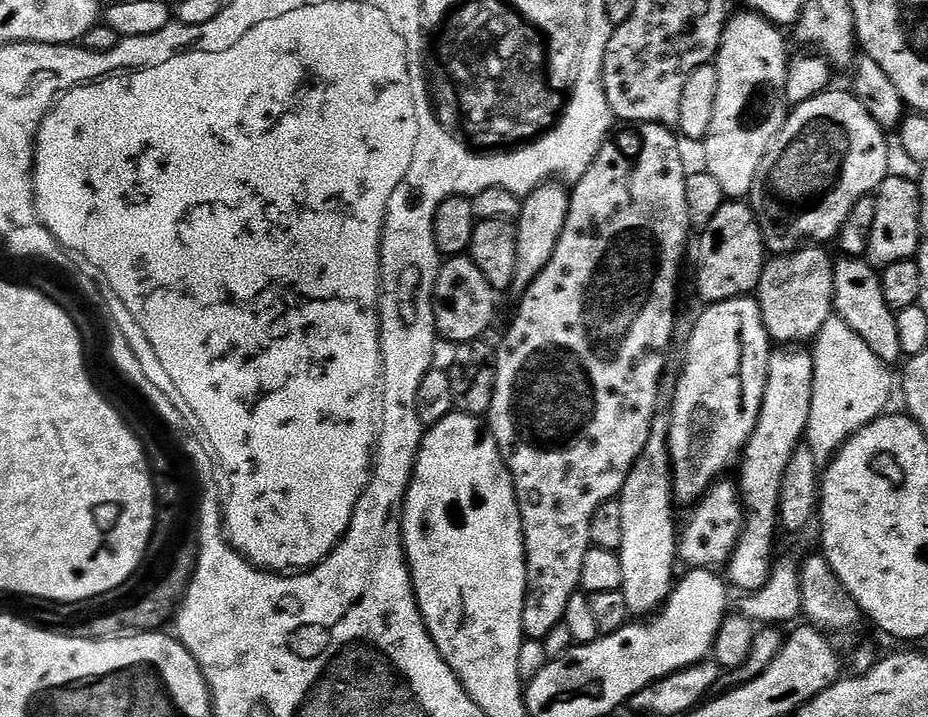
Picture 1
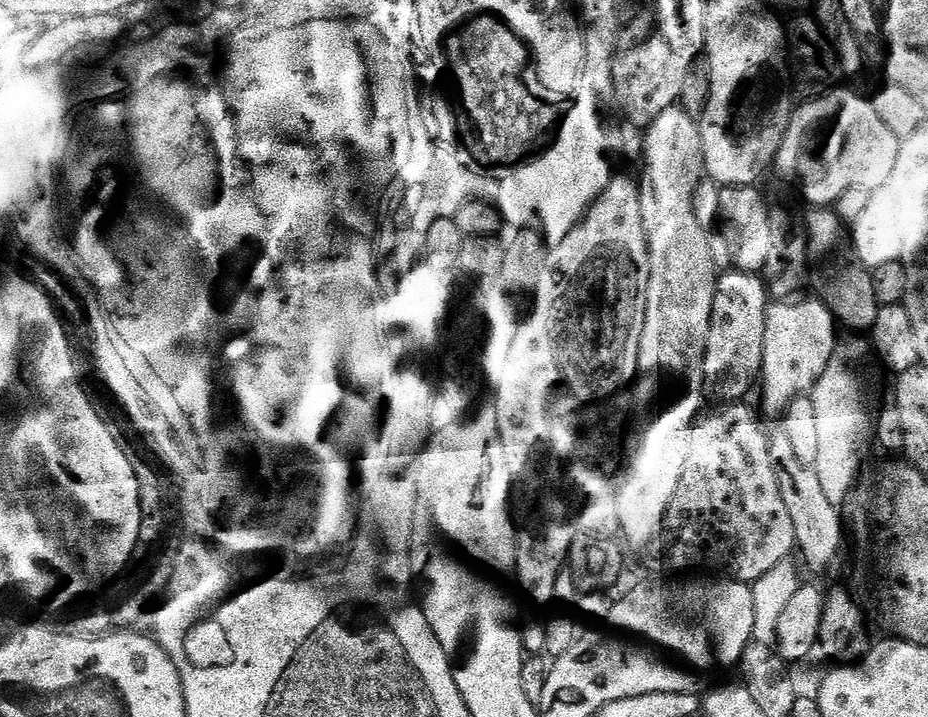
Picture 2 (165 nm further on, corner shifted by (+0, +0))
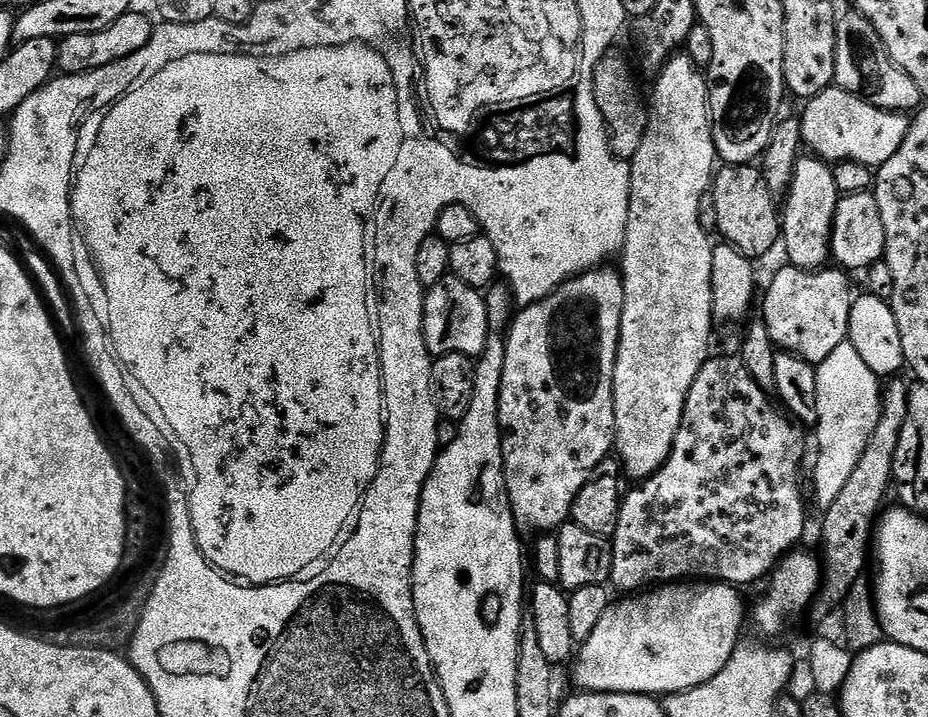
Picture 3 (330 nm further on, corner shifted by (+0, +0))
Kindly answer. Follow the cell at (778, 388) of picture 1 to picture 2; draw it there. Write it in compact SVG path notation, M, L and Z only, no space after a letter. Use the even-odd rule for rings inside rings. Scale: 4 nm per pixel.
M780 298L768 306L758 388L761 396L759 407L762 412L764 407L765 417L783 417L790 402L811 393L822 378L822 374L826 374L826 366L830 366L830 358L838 343L838 321L823 300L800 299Z

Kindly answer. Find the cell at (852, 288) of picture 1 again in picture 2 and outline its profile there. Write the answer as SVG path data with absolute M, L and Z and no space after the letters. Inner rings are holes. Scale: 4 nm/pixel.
M820 206L809 216L808 258L814 262L814 284L820 287L819 299L823 300L832 315L856 334L867 333L874 326L882 305L874 294L872 272L854 259L852 245L846 235L845 221L831 207Z

